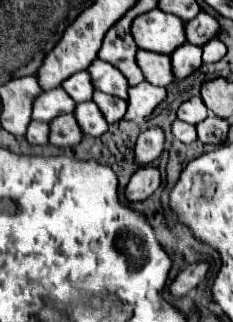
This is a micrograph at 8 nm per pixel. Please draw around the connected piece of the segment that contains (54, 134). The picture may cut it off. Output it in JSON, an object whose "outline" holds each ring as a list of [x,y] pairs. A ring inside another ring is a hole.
{"outline":[[[59,115],[49,123],[49,143],[57,147],[71,147],[81,141],[83,133],[75,121],[75,115]]]}

